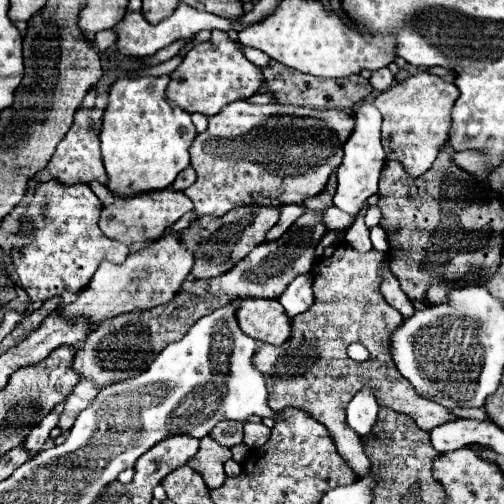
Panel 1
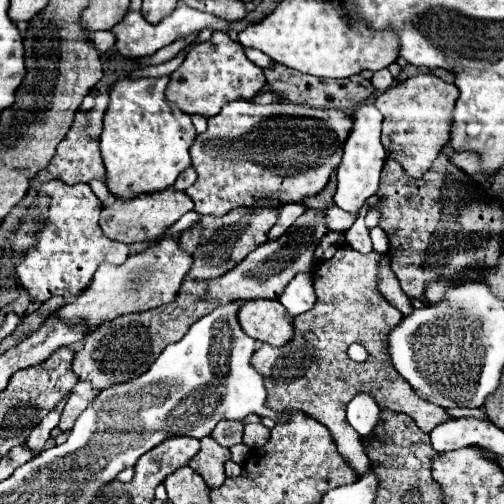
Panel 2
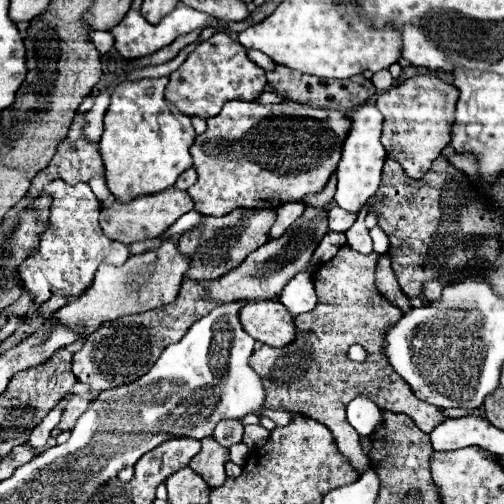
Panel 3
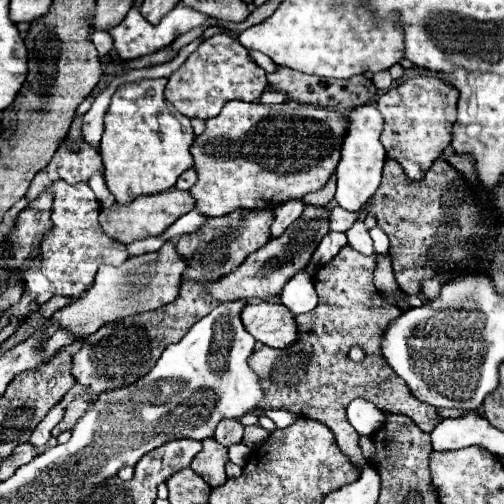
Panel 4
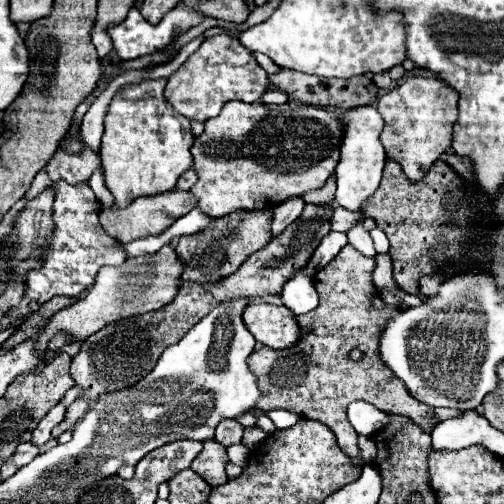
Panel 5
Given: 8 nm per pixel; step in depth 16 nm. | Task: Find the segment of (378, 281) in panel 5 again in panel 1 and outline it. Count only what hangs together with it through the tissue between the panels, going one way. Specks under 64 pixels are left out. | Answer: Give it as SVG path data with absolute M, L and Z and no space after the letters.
M386 258L386 264L384 264L384 270L382 270L382 282L380 282L380 292L382 296L386 298L388 304L392 304L392 308L396 306L396 310L402 314L402 316L408 316L414 312L414 306L410 302L410 298L402 292L396 276L392 274L390 266L388 266L388 258Z

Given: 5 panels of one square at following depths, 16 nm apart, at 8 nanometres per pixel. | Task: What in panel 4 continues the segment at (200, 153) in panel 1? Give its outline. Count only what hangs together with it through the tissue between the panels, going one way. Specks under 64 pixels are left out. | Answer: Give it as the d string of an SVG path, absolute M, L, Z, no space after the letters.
M290 100L284 104L224 104L218 116L206 120L204 134L190 148L198 174L198 182L190 188L190 194L196 198L196 208L206 216L226 216L238 208L274 210L276 204L320 190L340 162L346 126L346 120L336 110L290 104Z

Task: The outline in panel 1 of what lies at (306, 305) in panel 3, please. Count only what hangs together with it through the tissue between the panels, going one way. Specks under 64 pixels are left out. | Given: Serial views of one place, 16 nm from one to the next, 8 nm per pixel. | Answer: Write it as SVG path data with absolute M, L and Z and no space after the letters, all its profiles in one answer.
M300 274L296 276L284 294L278 298L278 302L284 307L290 318L305 312L314 304L314 292L312 292L312 276Z

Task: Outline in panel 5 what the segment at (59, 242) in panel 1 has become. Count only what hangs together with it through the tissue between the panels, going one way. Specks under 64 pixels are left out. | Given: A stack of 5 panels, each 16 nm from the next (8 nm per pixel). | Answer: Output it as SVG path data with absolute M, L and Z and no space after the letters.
M58 180L52 190L56 192L54 200L54 236L50 236L46 246L46 258L42 268L32 270L26 276L26 286L40 294L40 304L48 302L52 296L82 296L92 284L102 266L120 266L126 256L118 240L110 238L98 222L100 204L88 184L68 184Z

